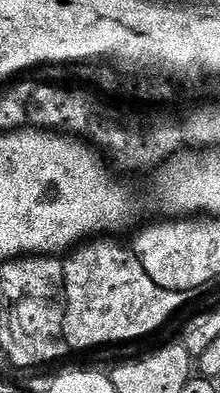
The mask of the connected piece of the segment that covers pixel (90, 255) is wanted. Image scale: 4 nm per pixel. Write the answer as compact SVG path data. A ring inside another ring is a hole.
M88 241L77 246L63 260L65 271L64 339L75 351L104 347L107 343L124 345L124 309L140 313L144 321L154 321L160 328L180 307L181 292L167 291L146 274L142 261L120 243Z

